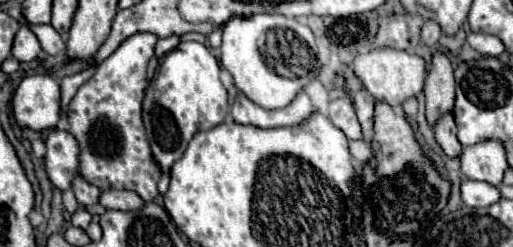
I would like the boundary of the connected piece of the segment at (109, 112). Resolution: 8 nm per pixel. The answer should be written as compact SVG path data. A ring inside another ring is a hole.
M134 34L130 38L126 38L104 62L98 64L96 74L84 82L76 96L72 98L70 106L68 106L68 122L70 122L70 134L78 140L80 144L80 176L98 186L100 190L134 190L142 200L150 202L158 196L158 180L160 180L160 168L156 166L152 152L150 152L150 142L146 138L146 130L142 124L142 100L144 100L144 90L148 86L146 82L146 64L148 60L154 56L154 44L156 44L156 36L154 34ZM102 128L112 128L110 134L110 142L104 142L104 150L102 150Z

